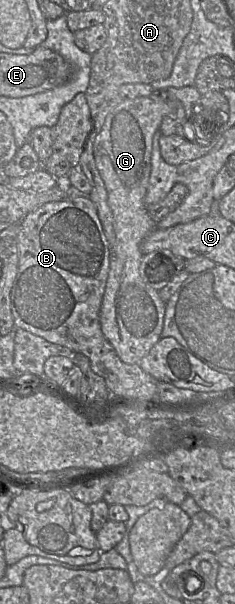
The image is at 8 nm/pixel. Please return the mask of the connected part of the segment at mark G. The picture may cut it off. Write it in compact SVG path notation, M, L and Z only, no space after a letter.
M155 93L147 97L123 99L107 115L94 141L96 167L107 190L115 227L115 242L110 249L110 268L100 309L100 325L118 357L127 364L139 364L162 338L166 304L161 300L159 291L146 284L139 269L143 258L140 244L157 227L145 204L153 136L160 129L163 118L171 112L169 104Z

